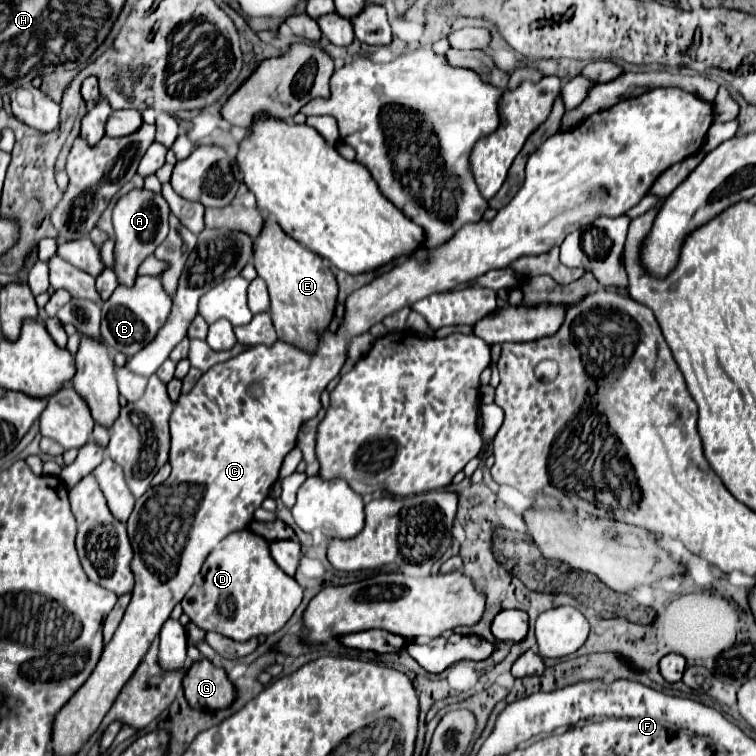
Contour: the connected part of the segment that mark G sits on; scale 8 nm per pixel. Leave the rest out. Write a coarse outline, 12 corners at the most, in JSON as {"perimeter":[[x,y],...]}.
{"perimeter":[[206,659],[188,669],[190,707],[220,711],[236,701],[226,671]]}

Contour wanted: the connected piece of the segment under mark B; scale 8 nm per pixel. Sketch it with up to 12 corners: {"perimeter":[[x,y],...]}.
{"perimeter":[[138,275],[102,303],[102,339],[134,355],[166,323],[160,277]]}

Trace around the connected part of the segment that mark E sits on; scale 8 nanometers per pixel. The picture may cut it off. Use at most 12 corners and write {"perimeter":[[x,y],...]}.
{"perimeter":[[266,219],[254,267],[278,339],[314,351],[338,285]]}

